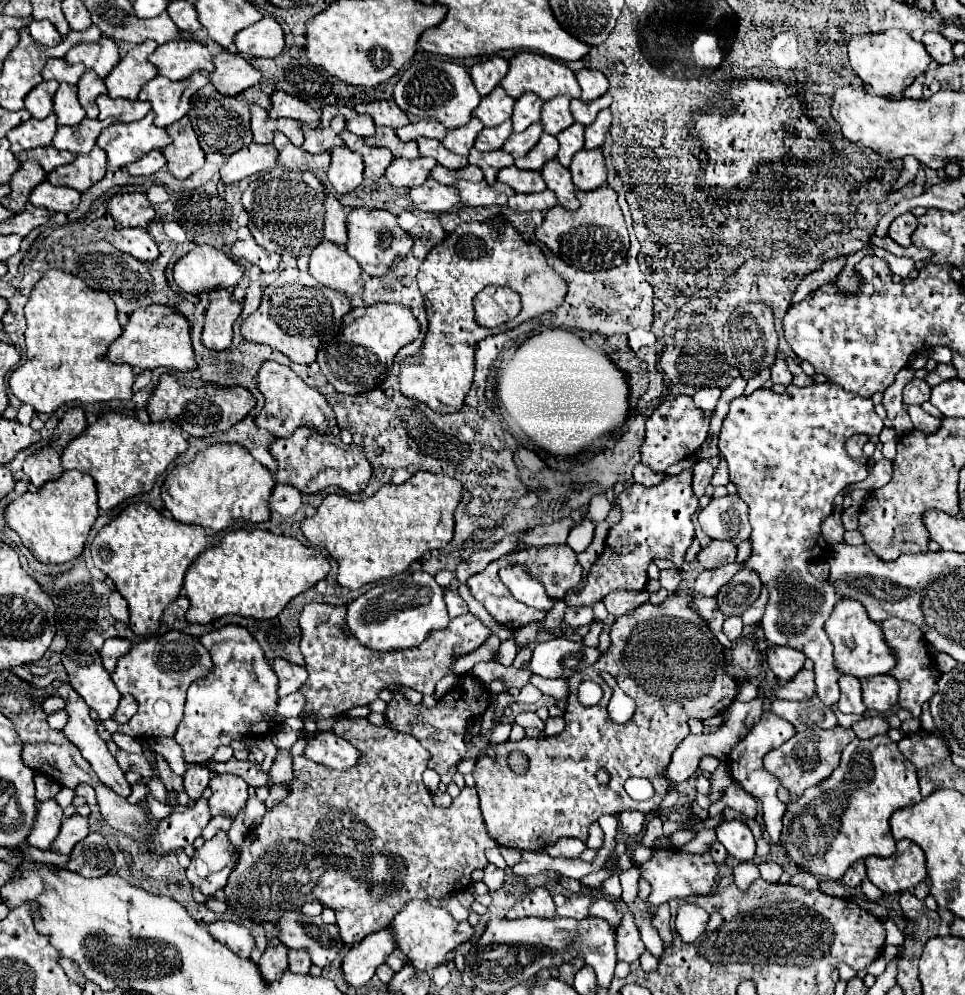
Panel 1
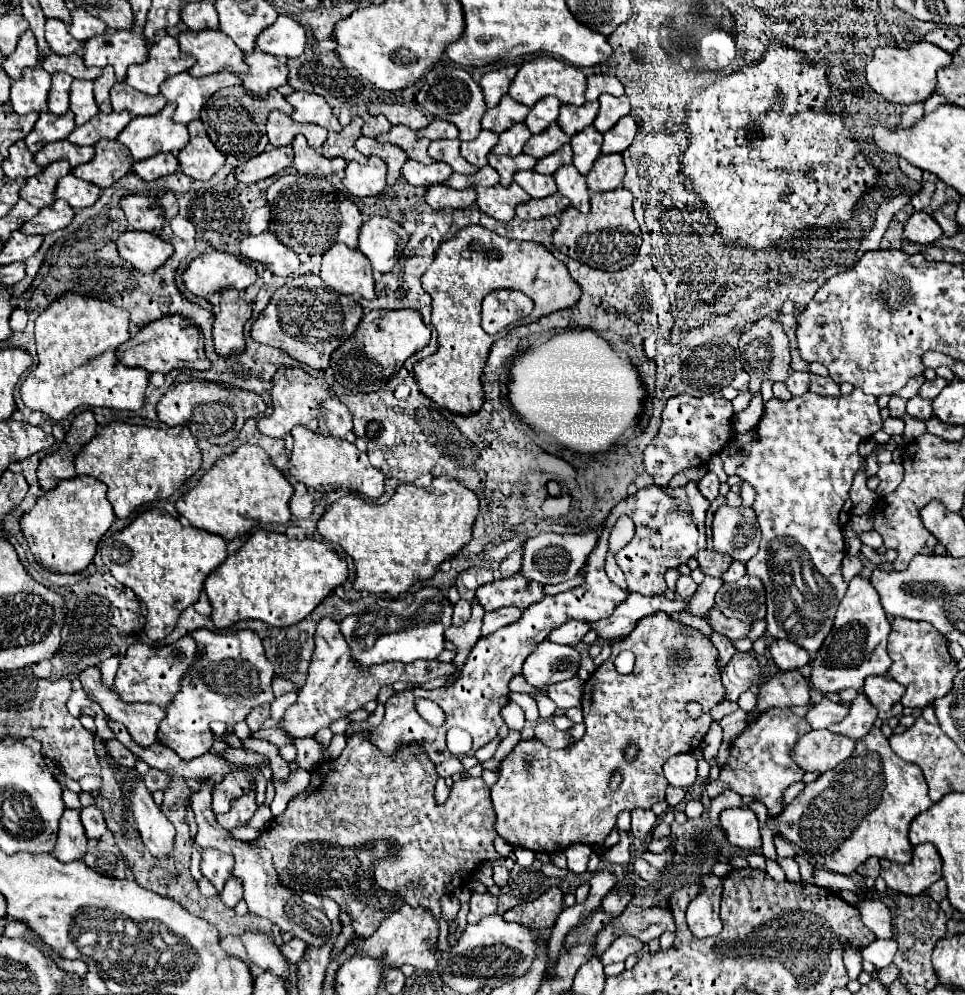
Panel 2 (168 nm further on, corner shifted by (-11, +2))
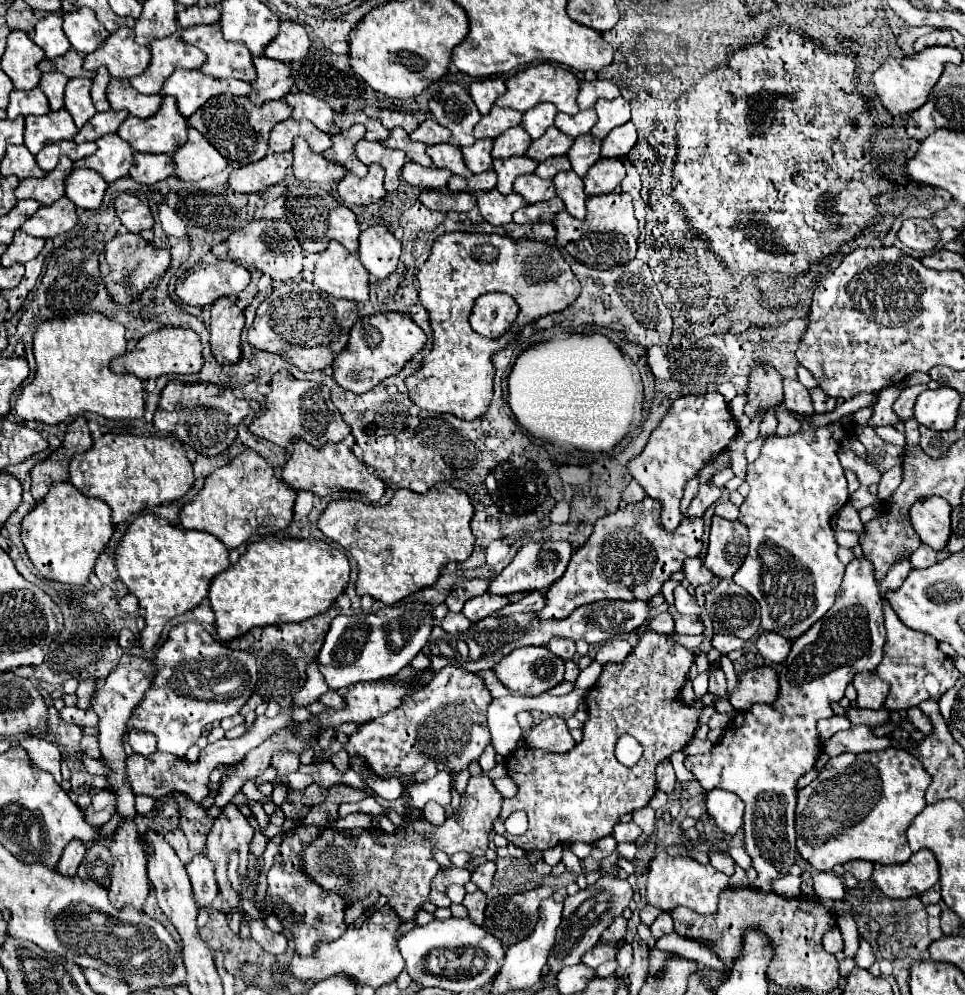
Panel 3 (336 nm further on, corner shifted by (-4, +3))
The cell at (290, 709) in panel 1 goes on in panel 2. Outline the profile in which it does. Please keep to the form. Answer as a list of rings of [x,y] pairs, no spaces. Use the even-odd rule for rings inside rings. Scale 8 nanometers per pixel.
[[[289,692],[289,694],[285,694],[285,696],[275,698],[273,704],[271,704],[271,718],[273,718],[273,720],[279,720],[279,718],[285,714],[285,710],[287,710],[295,700],[297,700],[297,692]]]

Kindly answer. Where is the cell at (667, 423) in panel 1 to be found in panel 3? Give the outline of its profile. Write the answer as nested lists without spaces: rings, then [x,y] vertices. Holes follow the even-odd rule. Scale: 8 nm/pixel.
[[[718,391],[708,395],[686,395],[670,405],[660,425],[650,433],[644,451],[628,463],[628,471],[644,487],[646,495],[662,503],[664,529],[674,531],[682,519],[680,501],[686,481],[696,477],[698,471],[712,457],[722,453],[728,443],[736,437],[736,433],[736,419],[732,417],[728,403]]]

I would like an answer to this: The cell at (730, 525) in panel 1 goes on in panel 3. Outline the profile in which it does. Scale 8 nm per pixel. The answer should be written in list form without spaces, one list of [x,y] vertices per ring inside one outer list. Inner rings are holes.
[[[714,515],[704,565],[720,579],[732,577],[746,559],[746,549],[748,549],[746,525],[742,525],[738,519],[728,521],[724,517]]]

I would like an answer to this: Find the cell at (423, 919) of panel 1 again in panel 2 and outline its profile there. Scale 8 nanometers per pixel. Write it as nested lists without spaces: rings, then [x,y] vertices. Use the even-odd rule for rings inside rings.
[[[401,906],[397,912],[391,912],[381,922],[381,926],[375,930],[373,936],[369,938],[353,936],[351,944],[355,948],[353,956],[371,956],[375,960],[383,960],[383,970],[411,964],[417,970],[431,972],[437,966],[437,954],[431,954],[431,946],[437,944],[437,936],[439,936],[439,924],[433,918],[433,914],[429,914],[429,910]]]

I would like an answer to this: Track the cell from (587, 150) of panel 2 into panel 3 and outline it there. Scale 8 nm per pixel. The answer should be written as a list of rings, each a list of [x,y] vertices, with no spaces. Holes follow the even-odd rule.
[[[584,133],[582,137],[574,139],[568,159],[572,163],[572,169],[580,177],[584,177],[586,171],[600,159],[600,145],[602,145],[602,141],[598,137],[594,137],[592,133]]]

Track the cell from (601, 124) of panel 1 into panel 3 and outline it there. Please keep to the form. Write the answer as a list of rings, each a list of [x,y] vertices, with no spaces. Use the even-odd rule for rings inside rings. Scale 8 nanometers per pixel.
[[[632,121],[614,127],[602,141],[602,157],[624,157],[636,143],[636,127]]]

